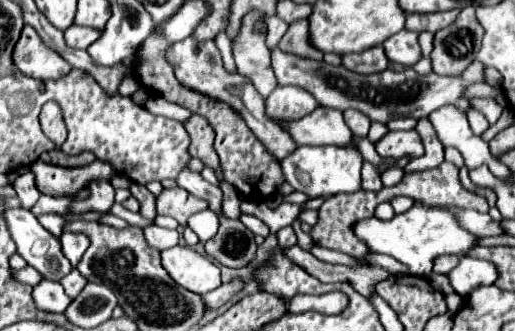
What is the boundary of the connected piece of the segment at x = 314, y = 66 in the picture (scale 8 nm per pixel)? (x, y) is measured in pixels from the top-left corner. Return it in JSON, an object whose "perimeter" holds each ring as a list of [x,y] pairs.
{"perimeter":[[[273,48],[271,50],[271,68],[275,72],[275,78],[277,78],[279,86],[289,86],[289,84],[301,86],[307,92],[311,92],[321,106],[329,106],[329,108],[335,108],[335,110],[341,110],[341,112],[347,110],[347,108],[355,108],[355,110],[361,110],[363,114],[367,114],[371,120],[377,120],[377,122],[383,122],[383,124],[387,124],[391,118],[397,118],[397,116],[413,116],[415,120],[419,120],[419,118],[429,116],[433,110],[441,108],[441,106],[447,106],[447,104],[453,106],[455,102],[461,102],[461,110],[467,112],[469,104],[465,100],[465,88],[469,88],[475,82],[483,82],[485,80],[485,76],[483,76],[485,68],[483,68],[483,64],[479,60],[475,60],[471,66],[467,66],[461,76],[437,76],[437,74],[431,74],[431,76],[437,78],[435,80],[437,86],[425,86],[427,74],[421,76],[415,70],[405,70],[405,72],[385,70],[385,72],[379,72],[379,74],[363,76],[363,74],[347,72],[343,66],[325,64],[323,60],[311,60],[311,58],[303,58],[303,56],[297,56],[297,54],[285,54],[281,48]]]}

